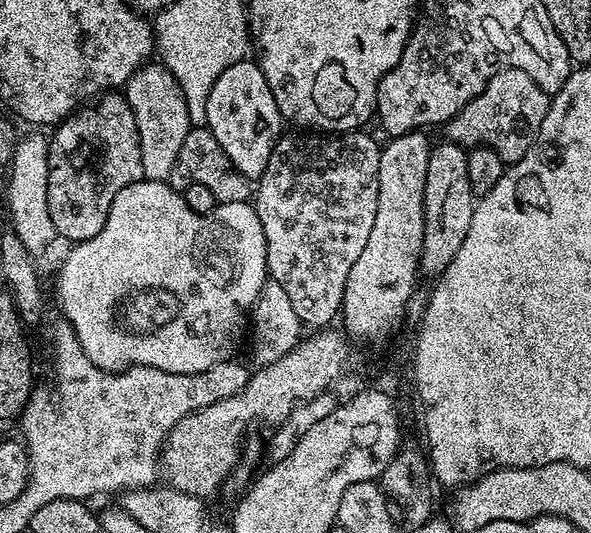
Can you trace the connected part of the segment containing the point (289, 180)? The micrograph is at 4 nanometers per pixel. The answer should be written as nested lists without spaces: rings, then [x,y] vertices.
[[[367,131],[349,133],[332,133],[330,135],[303,135],[307,137],[280,136],[273,147],[273,155],[269,155],[269,167],[258,177],[253,189],[253,204],[257,211],[257,219],[261,219],[261,229],[265,231],[267,240],[267,271],[270,280],[281,283],[285,287],[285,295],[289,295],[289,303],[293,303],[293,311],[297,311],[297,319],[304,326],[327,327],[331,321],[340,316],[342,297],[345,295],[345,283],[348,282],[349,271],[353,263],[357,263],[365,243],[369,240],[369,231],[373,228],[373,218],[377,215],[377,167],[379,166],[380,142],[375,142]]]

